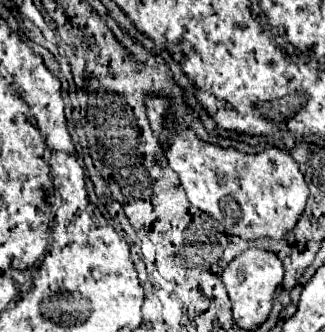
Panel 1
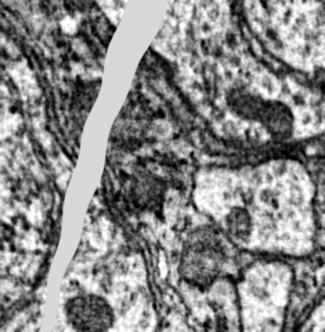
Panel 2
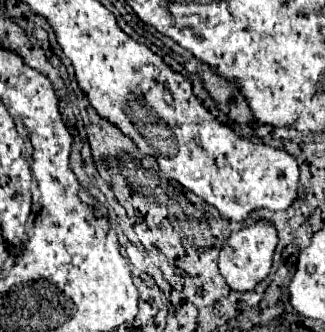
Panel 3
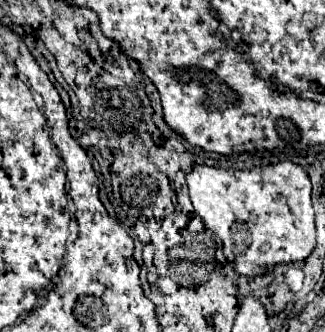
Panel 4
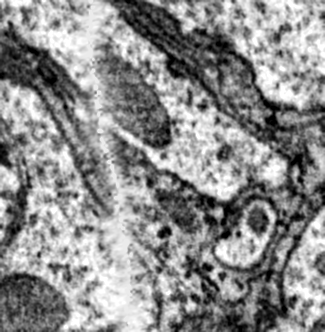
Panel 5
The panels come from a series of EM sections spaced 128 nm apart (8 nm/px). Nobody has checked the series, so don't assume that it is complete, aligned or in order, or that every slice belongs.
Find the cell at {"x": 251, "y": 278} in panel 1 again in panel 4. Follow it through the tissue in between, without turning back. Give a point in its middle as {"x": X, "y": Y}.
{"x": 252, "y": 331}

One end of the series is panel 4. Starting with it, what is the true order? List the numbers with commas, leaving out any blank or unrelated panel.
4, 2, 1, 3, 5

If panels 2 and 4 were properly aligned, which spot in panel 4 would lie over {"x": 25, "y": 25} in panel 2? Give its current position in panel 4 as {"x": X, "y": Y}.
{"x": 33, "y": 28}

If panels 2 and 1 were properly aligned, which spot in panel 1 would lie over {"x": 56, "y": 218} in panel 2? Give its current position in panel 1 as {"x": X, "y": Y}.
{"x": 64, "y": 221}

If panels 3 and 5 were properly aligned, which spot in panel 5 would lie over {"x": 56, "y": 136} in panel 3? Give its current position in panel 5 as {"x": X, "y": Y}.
{"x": 58, "y": 142}

